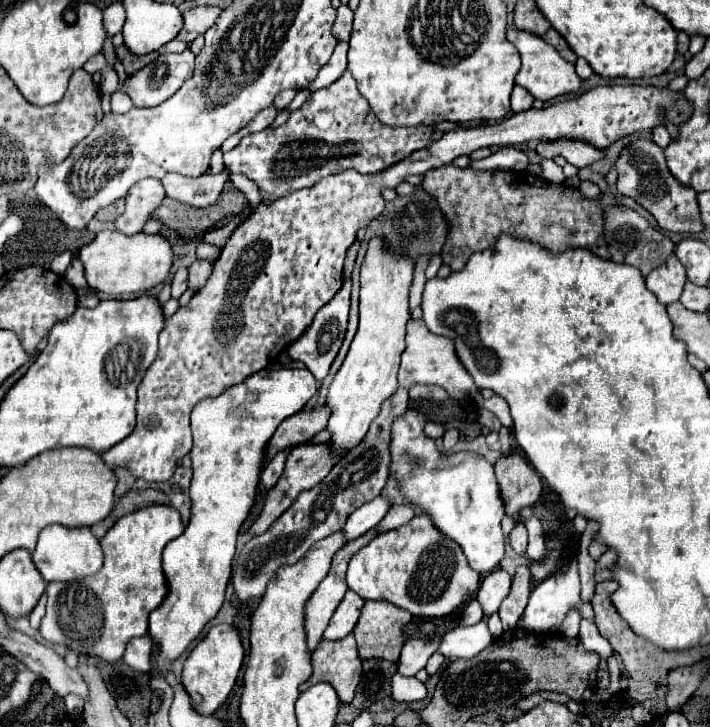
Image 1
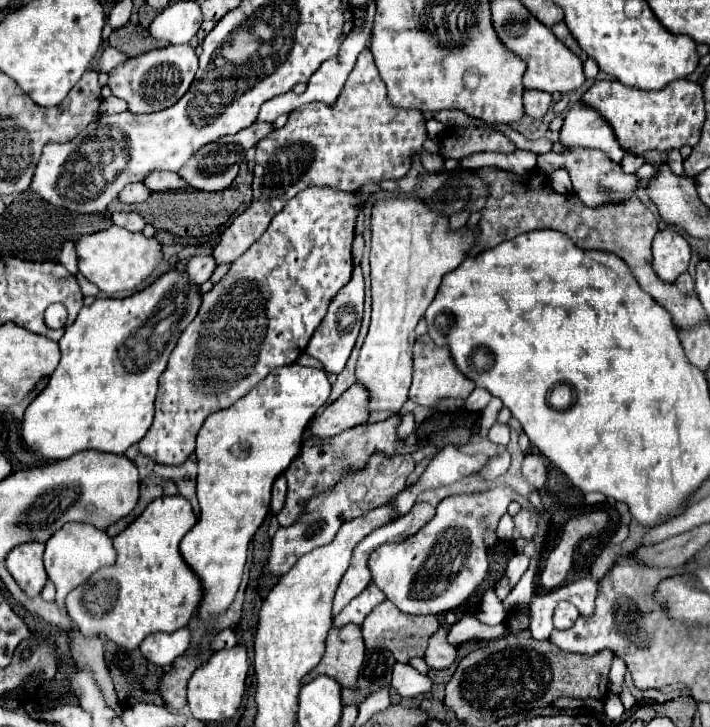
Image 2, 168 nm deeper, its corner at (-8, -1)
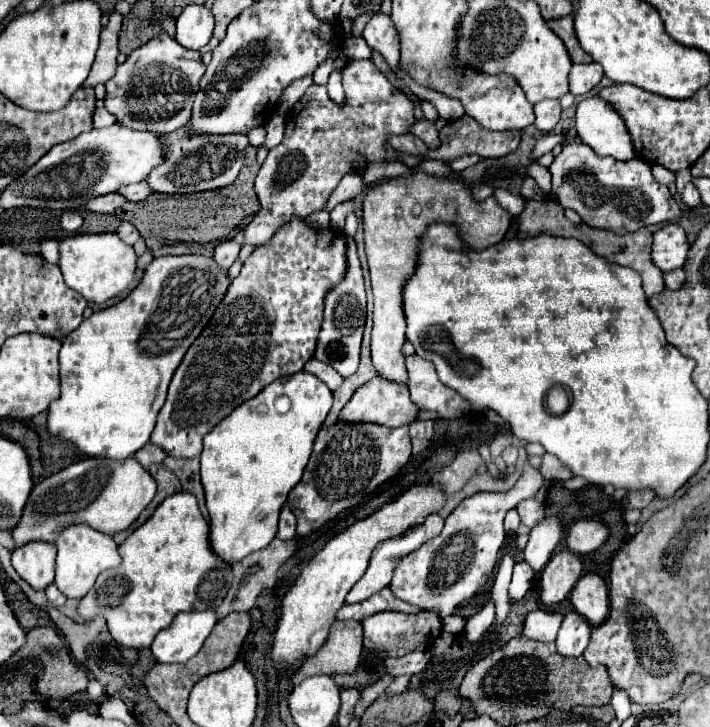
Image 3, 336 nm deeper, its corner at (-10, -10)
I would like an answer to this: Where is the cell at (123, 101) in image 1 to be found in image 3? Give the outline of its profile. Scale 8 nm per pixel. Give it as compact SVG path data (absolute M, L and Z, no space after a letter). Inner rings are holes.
M98 107L98 109L94 111L92 121L94 121L94 127L108 127L108 125L114 125L114 123L116 123L116 117L110 115L104 107Z

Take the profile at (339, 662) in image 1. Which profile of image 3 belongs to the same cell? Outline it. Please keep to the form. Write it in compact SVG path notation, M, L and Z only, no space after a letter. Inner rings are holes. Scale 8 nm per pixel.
M334 621L326 643L318 655L304 659L292 673L292 683L300 683L312 675L352 673L362 653L362 625L354 621Z

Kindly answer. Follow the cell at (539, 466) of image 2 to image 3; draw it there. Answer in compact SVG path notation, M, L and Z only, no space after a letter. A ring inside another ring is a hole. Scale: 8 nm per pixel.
M546 453L546 455L542 457L542 467L540 467L540 471L542 471L542 475L544 475L546 479L566 481L566 479L572 479L572 477L574 477L574 473L572 473L558 457L554 457L554 455L550 455L550 453Z

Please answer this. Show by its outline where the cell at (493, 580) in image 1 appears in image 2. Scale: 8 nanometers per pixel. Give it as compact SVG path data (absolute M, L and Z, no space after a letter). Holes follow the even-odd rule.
M516 554L514 558L510 558L508 566L506 566L506 572L504 572L504 578L508 580L508 584L514 588L520 580L520 576L528 570L528 556L526 554Z

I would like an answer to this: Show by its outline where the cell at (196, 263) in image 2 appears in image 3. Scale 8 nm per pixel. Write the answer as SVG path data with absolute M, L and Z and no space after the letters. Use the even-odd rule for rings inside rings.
M228 239L228 241L224 241L216 247L214 259L216 259L216 263L222 265L222 269L230 269L230 265L238 259L240 249L242 249L242 243L238 243L234 239Z

